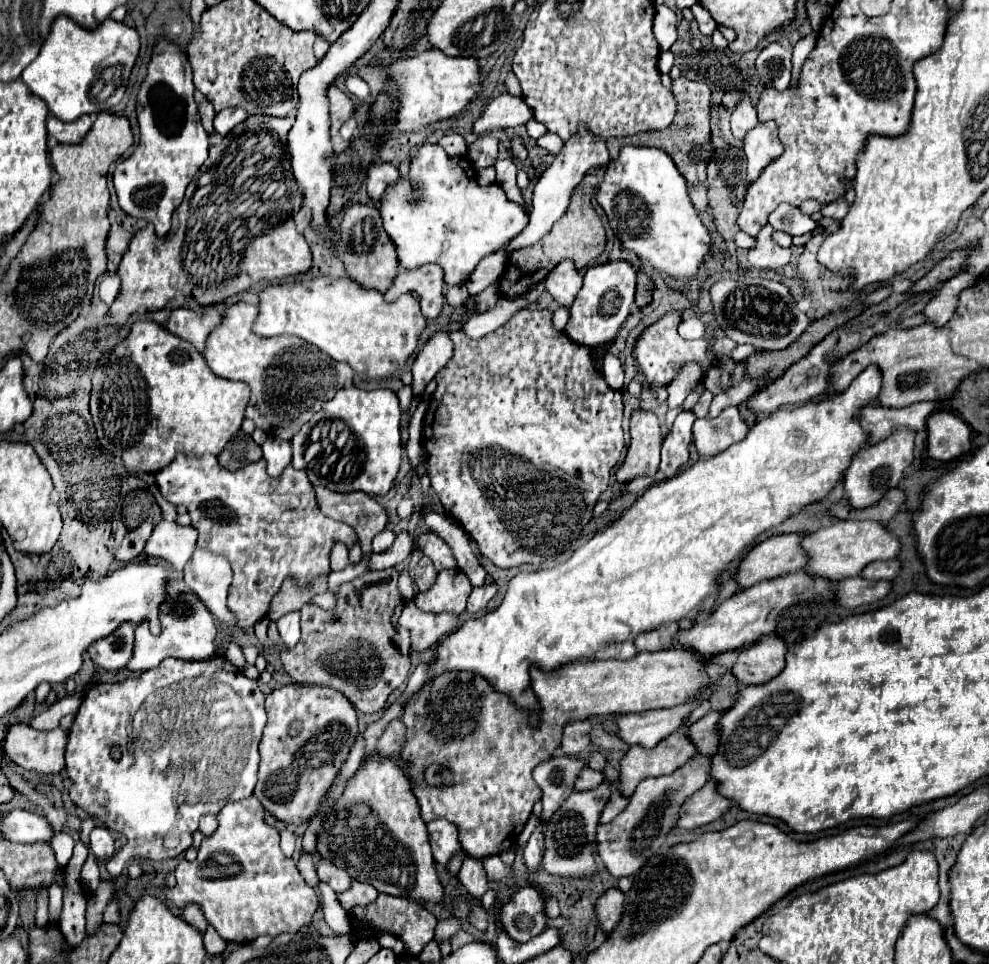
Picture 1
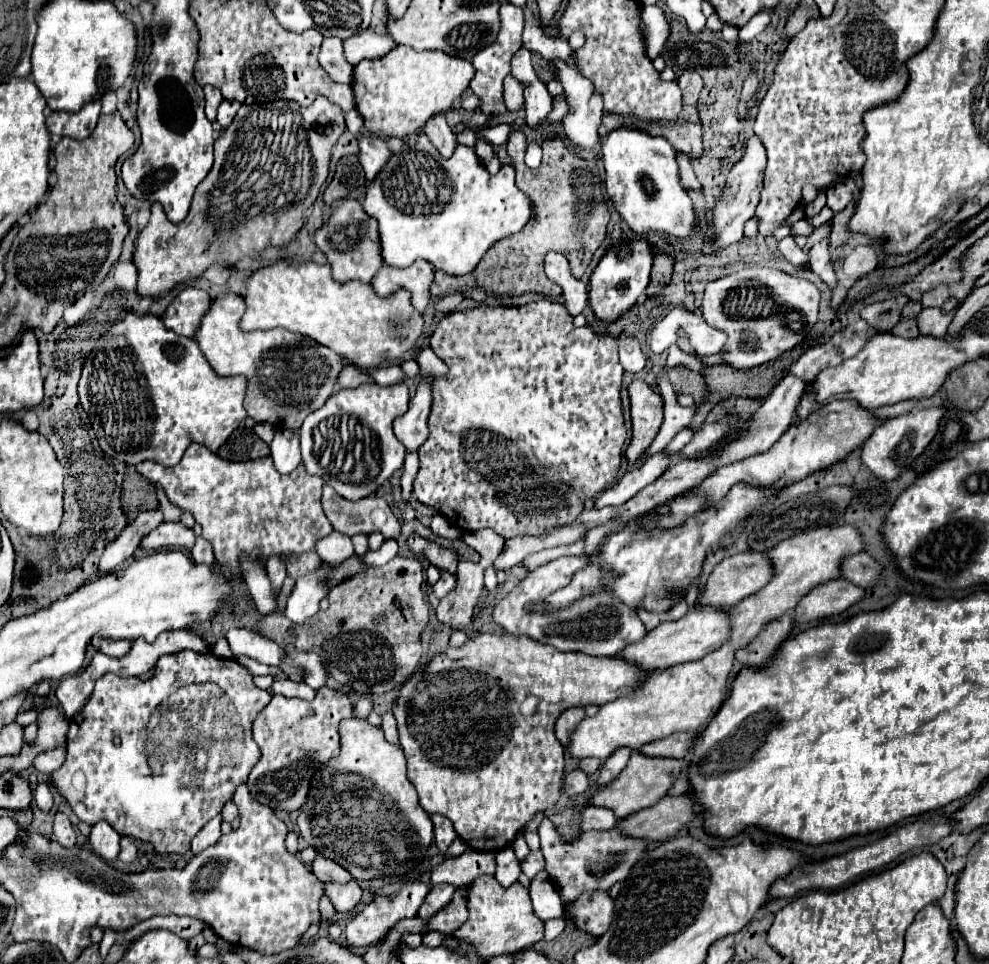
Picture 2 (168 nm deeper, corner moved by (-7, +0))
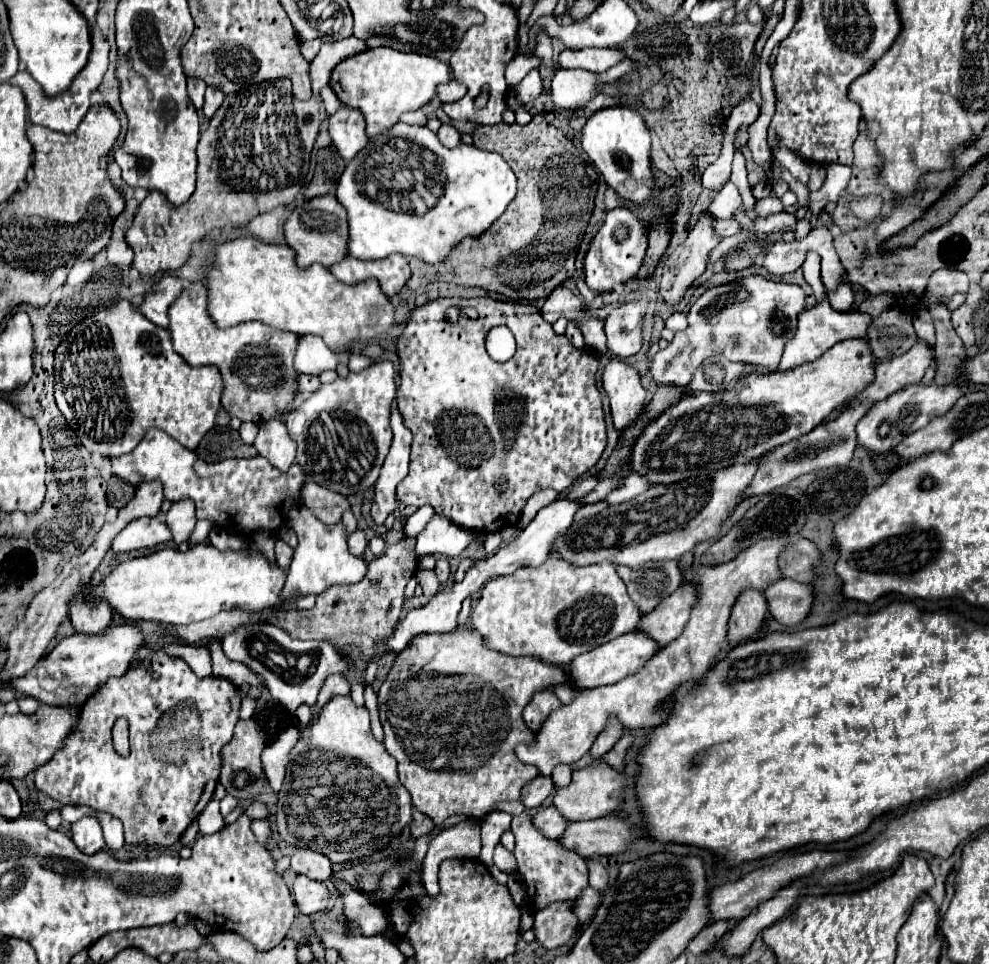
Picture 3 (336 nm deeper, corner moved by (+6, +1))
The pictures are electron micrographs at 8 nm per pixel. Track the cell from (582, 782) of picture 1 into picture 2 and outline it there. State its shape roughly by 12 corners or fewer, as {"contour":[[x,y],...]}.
{"contour":[[573,770],[563,780],[563,788],[571,796],[585,792],[591,776]]}

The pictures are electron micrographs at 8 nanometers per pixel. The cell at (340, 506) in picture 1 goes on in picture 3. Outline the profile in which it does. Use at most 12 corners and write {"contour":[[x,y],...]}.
{"contour":[[302,485],[302,503],[326,525],[350,509],[344,495]]}

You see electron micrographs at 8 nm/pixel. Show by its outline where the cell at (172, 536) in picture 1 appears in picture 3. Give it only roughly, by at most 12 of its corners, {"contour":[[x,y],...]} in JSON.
{"contour":[[138,517],[114,537],[112,551],[126,553],[172,539],[156,517]]}

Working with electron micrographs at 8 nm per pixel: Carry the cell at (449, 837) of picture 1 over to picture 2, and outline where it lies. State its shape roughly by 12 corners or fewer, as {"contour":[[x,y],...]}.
{"contour":[[431,816],[435,844],[445,852],[457,838],[449,818]]}

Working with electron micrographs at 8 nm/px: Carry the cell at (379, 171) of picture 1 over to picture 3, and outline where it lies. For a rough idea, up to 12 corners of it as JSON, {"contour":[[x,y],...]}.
{"contour":[[346,105],[328,117],[332,143],[350,161],[368,143],[362,113]]}

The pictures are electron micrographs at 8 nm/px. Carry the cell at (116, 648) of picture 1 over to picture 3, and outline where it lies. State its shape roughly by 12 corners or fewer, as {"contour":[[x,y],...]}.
{"contour":[[86,583],[70,599],[68,617],[78,633],[110,629],[112,609],[90,597]]}

